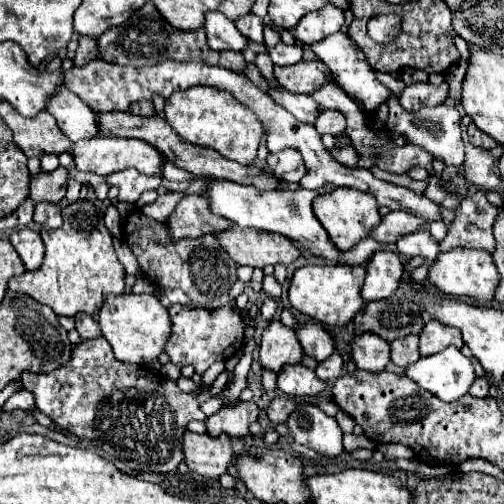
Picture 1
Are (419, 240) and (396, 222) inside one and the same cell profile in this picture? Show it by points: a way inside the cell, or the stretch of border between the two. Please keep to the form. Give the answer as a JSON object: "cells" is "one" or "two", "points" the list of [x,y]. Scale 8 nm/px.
{"cells":"two","points":[[394,249],[394,246],[399,241],[400,237],[403,237],[405,234],[408,233],[413,233],[418,229],[428,227]]}

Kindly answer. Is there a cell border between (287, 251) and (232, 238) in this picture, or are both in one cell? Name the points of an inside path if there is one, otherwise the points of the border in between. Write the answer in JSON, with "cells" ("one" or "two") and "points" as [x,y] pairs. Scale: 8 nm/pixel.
{"cells":"one","points":[[259,248]]}

